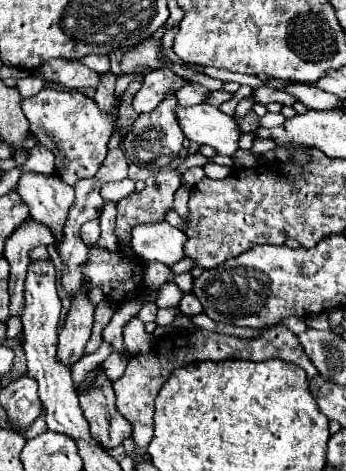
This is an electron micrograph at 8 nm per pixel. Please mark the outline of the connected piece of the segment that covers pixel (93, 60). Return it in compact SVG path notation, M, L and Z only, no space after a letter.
M88 55L82 59L82 63L94 71L100 71L100 73L110 71L110 59L106 55Z

